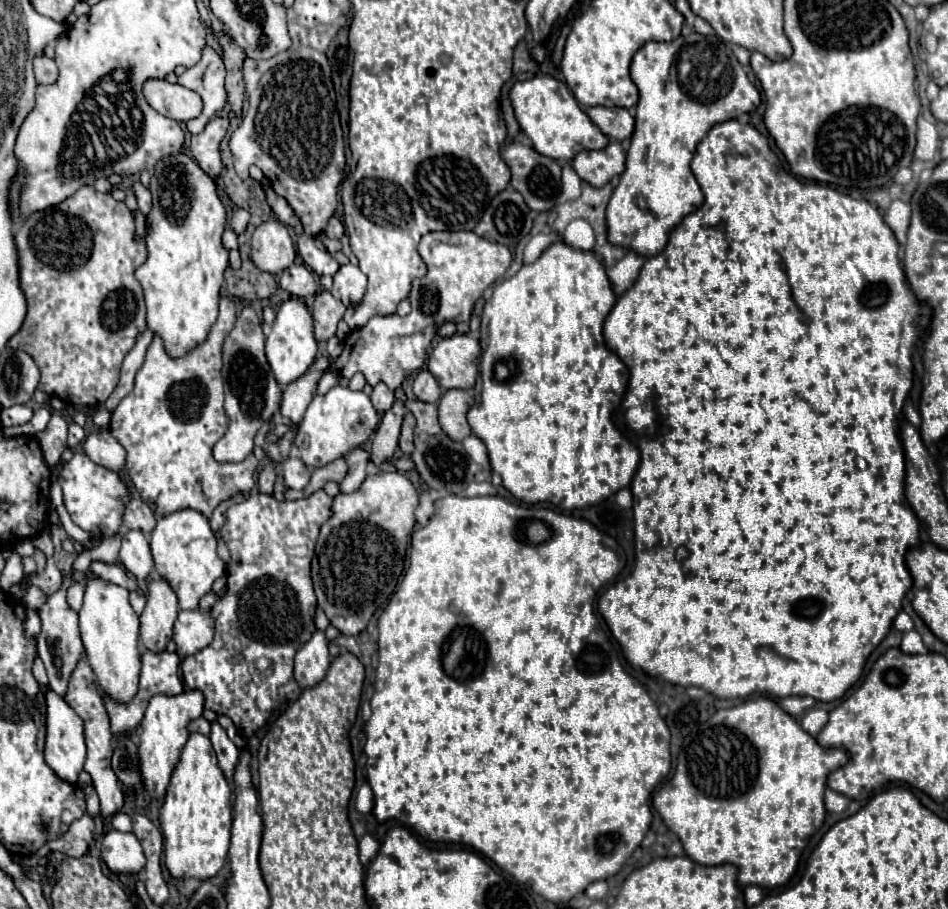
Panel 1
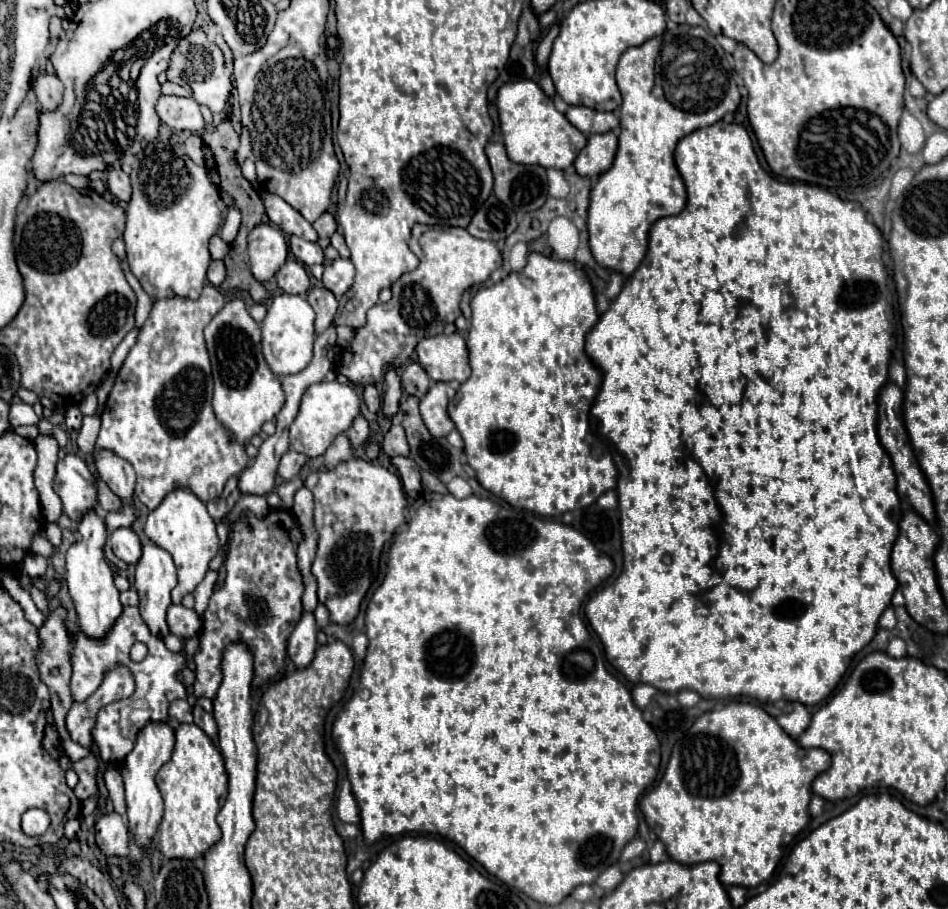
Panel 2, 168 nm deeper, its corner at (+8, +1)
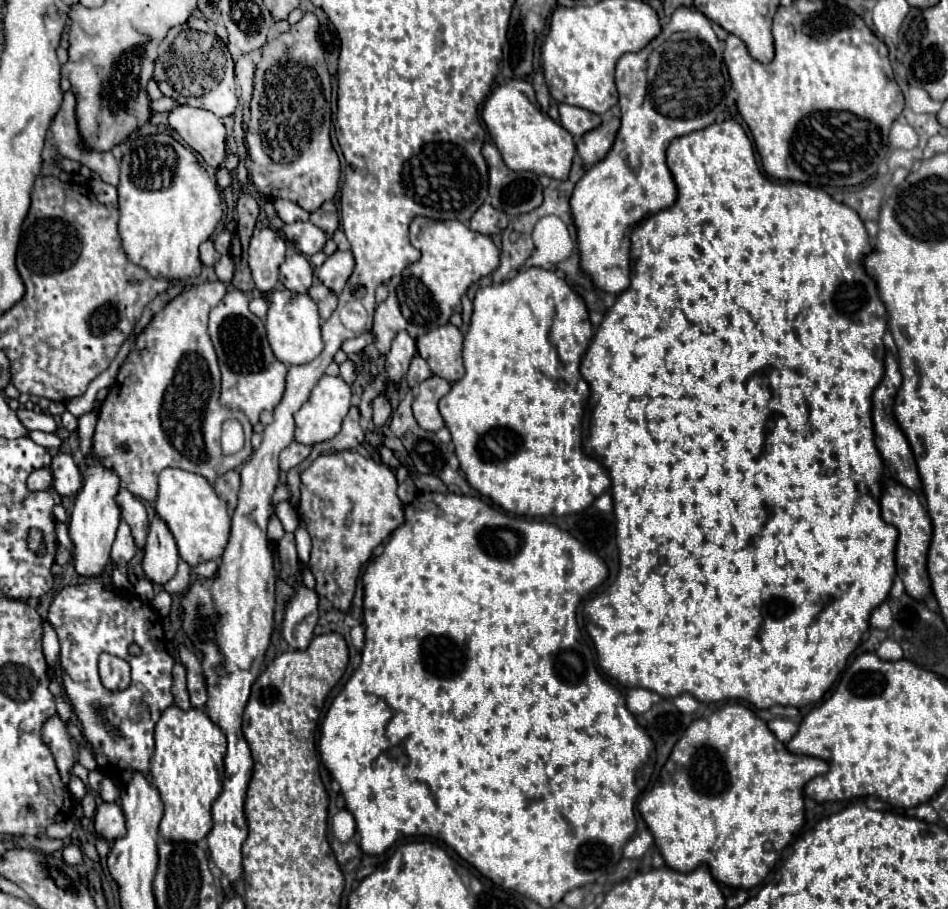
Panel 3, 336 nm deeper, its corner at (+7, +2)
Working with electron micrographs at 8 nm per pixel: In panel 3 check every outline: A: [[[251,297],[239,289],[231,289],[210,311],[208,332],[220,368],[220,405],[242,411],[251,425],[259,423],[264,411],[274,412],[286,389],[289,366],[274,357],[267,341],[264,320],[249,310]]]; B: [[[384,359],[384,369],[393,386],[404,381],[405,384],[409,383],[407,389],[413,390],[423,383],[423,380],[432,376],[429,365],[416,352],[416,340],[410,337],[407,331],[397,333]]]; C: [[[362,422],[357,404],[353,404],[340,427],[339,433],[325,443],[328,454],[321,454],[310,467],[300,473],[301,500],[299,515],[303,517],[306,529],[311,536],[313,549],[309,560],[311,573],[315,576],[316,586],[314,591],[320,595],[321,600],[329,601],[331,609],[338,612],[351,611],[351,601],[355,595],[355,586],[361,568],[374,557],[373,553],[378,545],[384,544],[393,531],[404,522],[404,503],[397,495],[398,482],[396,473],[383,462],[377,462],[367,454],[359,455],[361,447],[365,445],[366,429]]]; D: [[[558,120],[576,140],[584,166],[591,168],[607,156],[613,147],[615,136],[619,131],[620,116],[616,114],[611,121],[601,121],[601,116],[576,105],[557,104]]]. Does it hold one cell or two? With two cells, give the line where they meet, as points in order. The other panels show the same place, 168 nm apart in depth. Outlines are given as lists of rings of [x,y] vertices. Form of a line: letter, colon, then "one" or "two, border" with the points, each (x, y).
A: one
B: two, border (417, 353), (409, 363), (404, 381)
C: two, border (358, 450), (341, 450), (338, 448), (335, 451), (328, 452)
D: two, border (602, 122), (588, 131), (575, 139)

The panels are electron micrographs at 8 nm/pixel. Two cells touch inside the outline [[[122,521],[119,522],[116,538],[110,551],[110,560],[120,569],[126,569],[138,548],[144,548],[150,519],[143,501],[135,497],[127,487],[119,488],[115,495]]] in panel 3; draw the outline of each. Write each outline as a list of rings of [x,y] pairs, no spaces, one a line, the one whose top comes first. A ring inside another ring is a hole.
[[[127,487],[119,488],[118,495],[115,495],[122,521],[125,521],[131,529],[133,539],[138,548],[144,548],[150,519],[148,518],[147,510],[143,501],[135,497]]]
[[[120,521],[116,538],[110,551],[111,563],[125,570],[137,550],[138,546],[135,544],[129,525],[125,521]]]

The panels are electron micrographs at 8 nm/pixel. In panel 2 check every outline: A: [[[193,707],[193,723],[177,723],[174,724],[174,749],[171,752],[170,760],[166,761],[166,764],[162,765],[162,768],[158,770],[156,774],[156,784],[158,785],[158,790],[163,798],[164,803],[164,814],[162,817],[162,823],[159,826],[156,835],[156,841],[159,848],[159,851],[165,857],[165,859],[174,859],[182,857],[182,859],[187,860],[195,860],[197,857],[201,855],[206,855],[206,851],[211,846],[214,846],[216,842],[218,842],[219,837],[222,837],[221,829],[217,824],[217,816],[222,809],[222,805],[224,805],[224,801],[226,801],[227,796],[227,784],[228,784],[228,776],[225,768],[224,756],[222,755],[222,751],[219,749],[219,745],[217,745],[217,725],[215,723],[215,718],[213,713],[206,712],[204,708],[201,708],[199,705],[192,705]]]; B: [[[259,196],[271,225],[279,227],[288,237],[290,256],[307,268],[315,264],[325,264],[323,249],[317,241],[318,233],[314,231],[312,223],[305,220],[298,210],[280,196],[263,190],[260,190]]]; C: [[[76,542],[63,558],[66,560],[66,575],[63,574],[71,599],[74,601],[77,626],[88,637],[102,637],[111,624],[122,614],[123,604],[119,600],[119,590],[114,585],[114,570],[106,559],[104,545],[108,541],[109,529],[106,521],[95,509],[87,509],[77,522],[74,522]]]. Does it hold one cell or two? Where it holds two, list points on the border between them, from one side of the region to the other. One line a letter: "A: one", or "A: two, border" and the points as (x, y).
A: two, border (193, 723), (205, 732), (216, 743)
B: two, border (287, 236), (295, 234), (316, 241)
C: one

